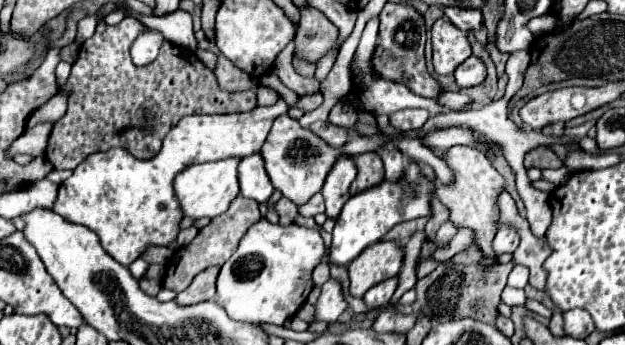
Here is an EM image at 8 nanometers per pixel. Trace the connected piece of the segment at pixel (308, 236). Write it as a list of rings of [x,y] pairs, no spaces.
[[[262,218],[248,228],[236,252],[222,264],[216,280],[216,304],[220,304],[232,320],[282,326],[282,322],[292,318],[306,302],[312,290],[312,270],[322,254],[324,240],[316,230],[298,224],[272,224]]]

